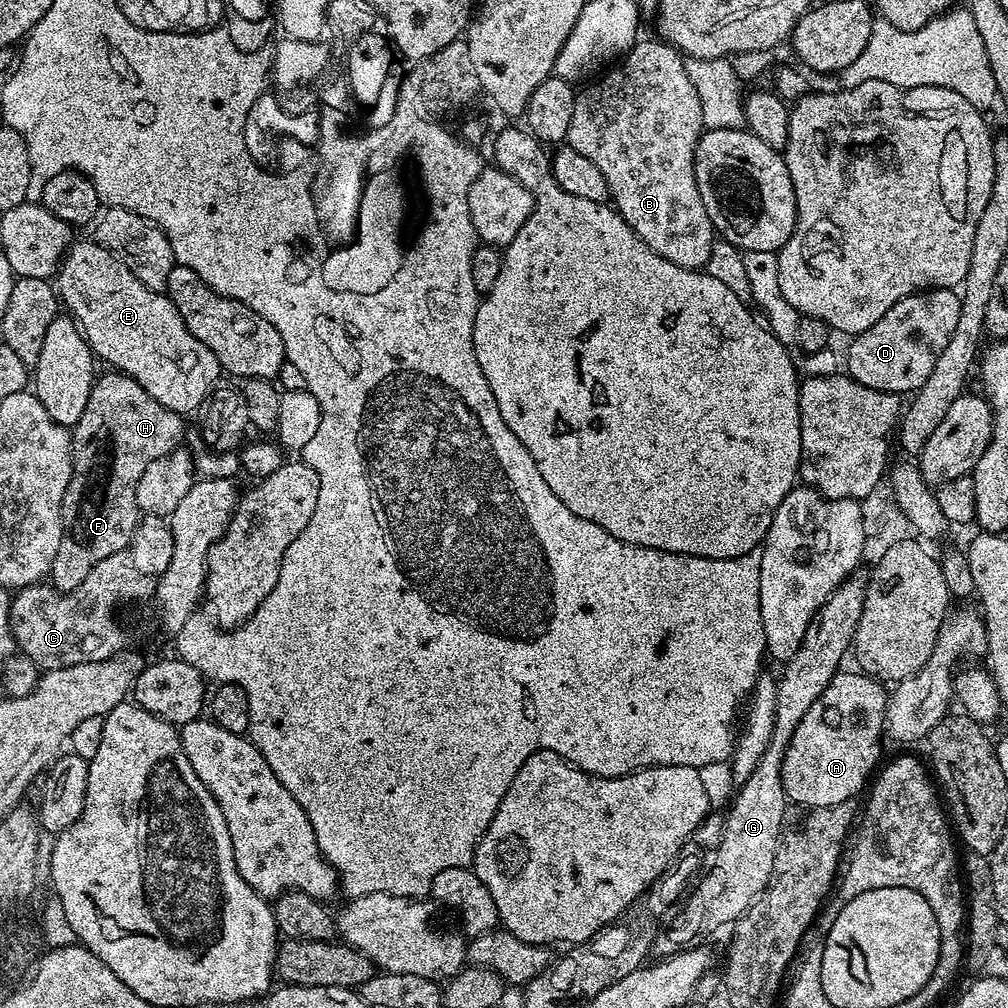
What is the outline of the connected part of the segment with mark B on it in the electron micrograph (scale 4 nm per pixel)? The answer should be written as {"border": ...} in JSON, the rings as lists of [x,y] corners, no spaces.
{"border":[[[655,38],[656,40],[644,39],[637,39],[634,47],[626,53],[623,59],[611,70],[608,70],[613,70],[613,72],[605,71],[599,77],[601,80],[597,84],[592,84],[589,88],[584,89],[581,87],[577,91],[576,101],[574,102],[574,118],[570,118],[570,130],[568,131],[566,144],[573,151],[588,158],[590,162],[594,162],[595,166],[598,166],[602,176],[608,183],[607,191],[610,193],[611,203],[616,211],[620,213],[620,217],[628,223],[630,230],[634,230],[634,234],[638,234],[638,238],[642,238],[642,242],[646,242],[646,246],[650,246],[650,250],[654,250],[656,254],[670,262],[674,262],[678,266],[700,270],[705,267],[707,260],[710,258],[711,248],[714,243],[714,229],[710,222],[710,214],[706,214],[706,206],[702,206],[702,194],[698,194],[698,186],[696,185],[696,147],[702,133],[705,131],[702,118],[702,103],[699,102],[694,83],[691,82],[690,75],[687,74],[686,60],[680,49],[673,48],[671,44],[660,38]]]}

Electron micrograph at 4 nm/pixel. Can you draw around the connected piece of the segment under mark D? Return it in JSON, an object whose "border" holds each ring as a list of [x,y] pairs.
{"border":[[[934,288],[916,292],[898,301],[870,330],[861,332],[848,348],[847,375],[862,386],[879,392],[915,393],[930,378],[938,354],[946,350],[950,334],[960,313],[960,296],[950,288]]]}

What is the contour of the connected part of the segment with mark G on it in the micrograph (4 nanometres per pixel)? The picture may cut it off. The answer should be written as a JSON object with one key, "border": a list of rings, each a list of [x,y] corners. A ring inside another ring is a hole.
{"border":[[[857,570],[852,575],[845,578],[843,584],[829,596],[828,601],[816,612],[816,618],[810,622],[806,634],[802,638],[802,646],[798,648],[798,654],[790,658],[783,665],[784,673],[778,676],[777,684],[777,705],[774,713],[773,737],[770,738],[769,748],[762,755],[754,772],[738,788],[736,798],[732,802],[732,809],[723,817],[724,833],[721,836],[720,845],[714,849],[716,861],[712,864],[712,869],[704,877],[695,881],[694,887],[683,897],[679,905],[680,913],[673,918],[669,924],[665,923],[660,931],[656,933],[656,943],[654,952],[657,957],[667,958],[676,956],[680,952],[687,952],[690,948],[699,948],[705,943],[707,936],[715,934],[719,928],[735,925],[741,916],[756,907],[764,891],[768,888],[770,874],[774,870],[774,858],[780,845],[780,831],[784,825],[784,818],[790,808],[790,801],[784,793],[784,783],[782,782],[782,768],[784,755],[790,746],[790,738],[794,738],[794,730],[798,730],[798,722],[806,718],[806,710],[818,702],[822,690],[836,673],[841,671],[844,655],[849,655],[853,647],[858,622],[862,618],[864,609],[864,599],[868,593],[868,582],[870,576],[867,571]]]}

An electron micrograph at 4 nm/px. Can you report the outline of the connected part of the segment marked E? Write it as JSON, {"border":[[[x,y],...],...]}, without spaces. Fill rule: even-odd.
{"border":[[[92,240],[76,242],[68,248],[55,280],[65,311],[79,326],[79,332],[97,359],[102,358],[110,364],[109,367],[137,381],[159,405],[171,412],[187,414],[199,409],[201,402],[217,385],[222,369],[213,352],[190,334],[167,293],[146,288],[120,259]]]}

